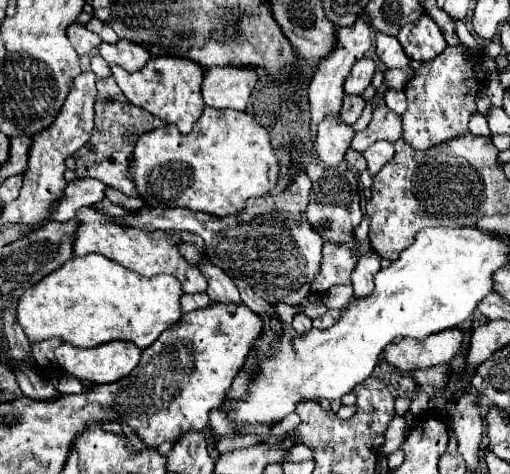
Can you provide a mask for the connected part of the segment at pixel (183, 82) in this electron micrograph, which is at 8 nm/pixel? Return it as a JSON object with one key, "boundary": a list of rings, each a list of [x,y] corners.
{"boundary":[[[174,55],[156,57],[138,73],[126,73],[118,65],[112,65],[112,75],[132,105],[146,109],[148,113],[152,113],[158,119],[178,125],[180,133],[184,133],[184,135],[192,131],[192,125],[198,121],[198,117],[204,111],[204,99],[200,97],[204,69],[190,59],[174,57]]]}

